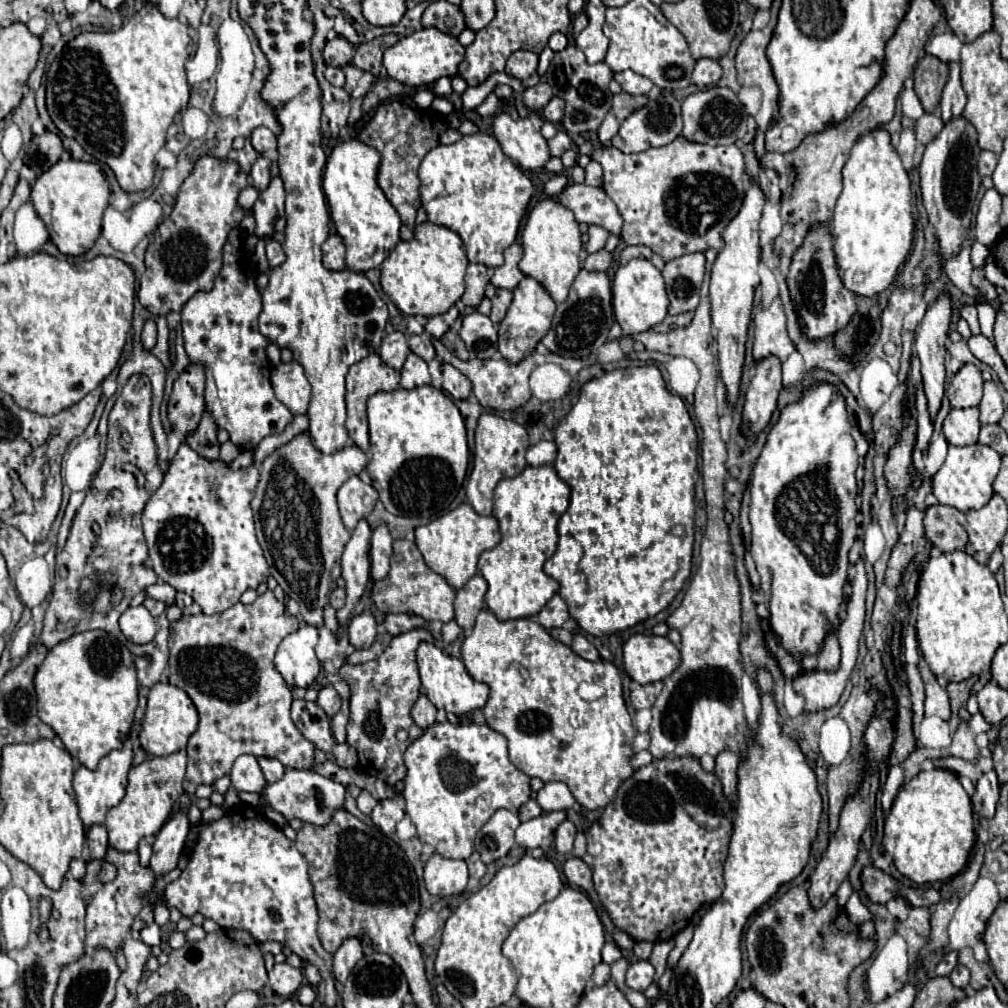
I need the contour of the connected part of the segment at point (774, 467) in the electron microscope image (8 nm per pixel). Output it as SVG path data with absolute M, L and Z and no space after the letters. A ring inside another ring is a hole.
M818 384L816 388L810 388L804 392L804 396L796 402L796 404L790 404L782 410L778 422L772 426L770 434L768 434L768 440L766 440L766 446L754 466L754 472L752 472L752 488L750 488L750 510L749 510L749 522L752 524L752 548L750 548L750 554L756 562L756 566L766 566L768 572L766 572L766 578L772 580L772 586L770 586L770 626L772 626L772 632L776 634L776 638L782 642L784 650L798 658L798 656L816 656L820 650L822 650L822 644L824 644L824 638L828 636L828 632L836 632L838 626L840 626L840 618L838 618L838 612L840 612L840 606L844 602L844 584L848 582L848 550L852 546L852 542L856 540L856 522L854 522L854 516L856 516L856 504L854 504L854 498L858 494L858 488L856 488L856 466L858 466L858 456L856 456L856 450L854 450L854 440L850 436L850 420L848 420L848 412L846 412L846 404L844 404L844 398L838 394L838 390L830 384Z

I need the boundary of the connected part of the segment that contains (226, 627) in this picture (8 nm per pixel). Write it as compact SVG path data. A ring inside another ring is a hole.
M266 590L252 604L234 604L222 614L182 614L180 620L170 624L170 684L182 688L194 702L200 724L188 740L188 766L184 776L184 790L194 794L200 784L214 784L220 776L230 774L232 764L242 754L278 758L286 768L312 768L314 746L298 732L290 720L292 694L282 676L274 670L272 658L286 634L296 632L300 618L286 616L284 602L276 600L272 590ZM226 648L224 652L236 654L210 654L208 650Z

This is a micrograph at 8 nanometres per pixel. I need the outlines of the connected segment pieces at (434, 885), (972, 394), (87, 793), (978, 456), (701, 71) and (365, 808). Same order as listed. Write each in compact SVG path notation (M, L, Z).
M434 854L424 866L424 882L426 882L426 890L432 896L444 898L458 894L468 884L466 862Z
M964 364L956 376L952 378L950 386L946 388L946 396L952 408L970 408L978 406L982 400L982 376L974 364Z
M132 732L126 734L124 742L120 748L112 750L110 754L106 754L96 770L84 768L80 766L74 772L74 792L76 792L76 802L80 808L80 818L84 822L84 826L92 826L92 824L102 824L106 818L106 812L116 806L122 798L124 798L124 790L128 784L128 770L132 766L132 758L134 758L134 750L138 748L136 738L132 736Z
M970 444L970 446L950 446L948 456L942 468L934 474L932 492L940 504L958 508L960 512L978 510L982 508L994 494L992 482L1000 470L1000 454L984 444Z
M700 58L696 62L696 68L692 72L692 84L704 88L704 86L714 86L722 76L722 68L718 60L712 58Z
M362 790L362 794L356 798L356 802L358 802L358 808L360 808L364 814L370 814L372 808L376 806L376 800L374 800L366 790Z

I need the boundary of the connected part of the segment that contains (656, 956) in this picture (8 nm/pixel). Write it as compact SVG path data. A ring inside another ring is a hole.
M670 940L670 942L658 942L658 944L654 946L652 956L650 956L650 960L648 960L648 962L656 968L654 982L658 982L660 976L664 974L664 970L666 970L666 958L668 958L668 954L670 954L672 948L674 948L674 940Z

